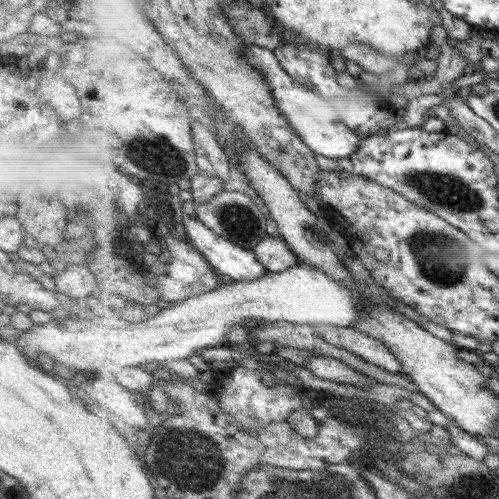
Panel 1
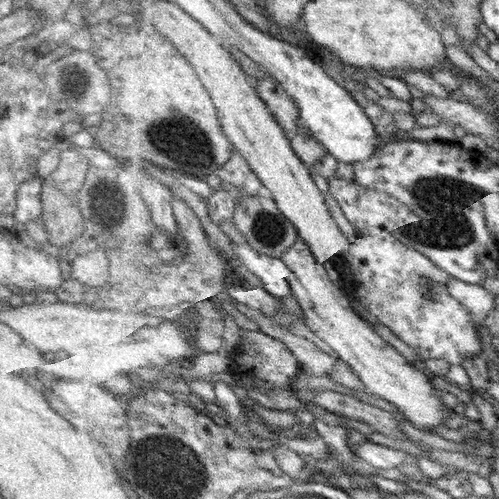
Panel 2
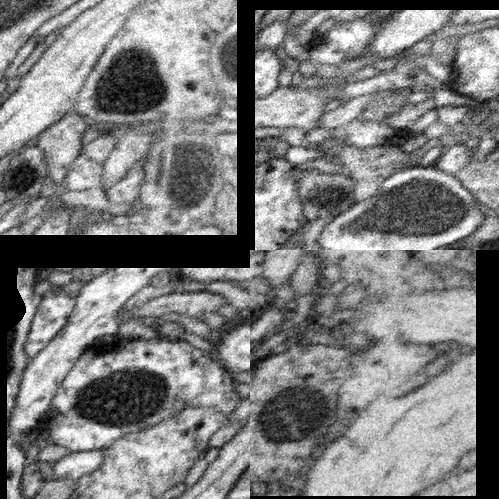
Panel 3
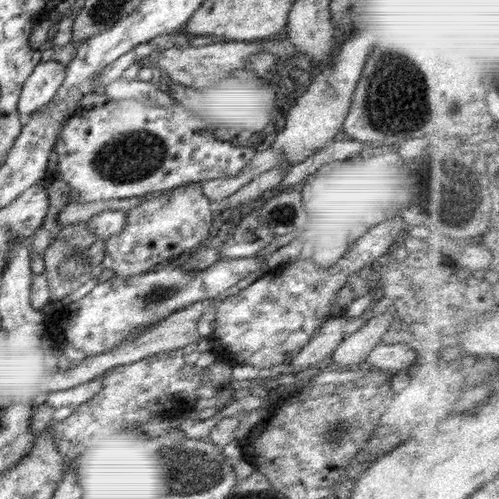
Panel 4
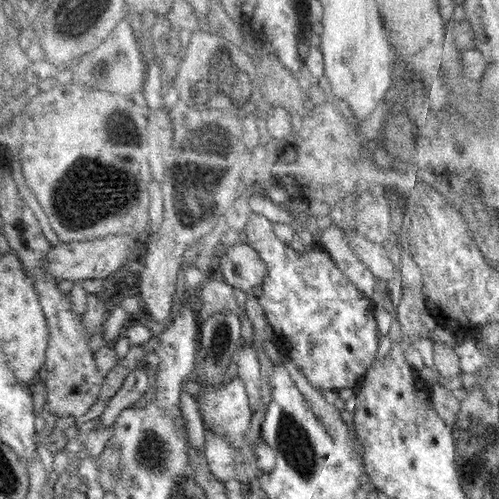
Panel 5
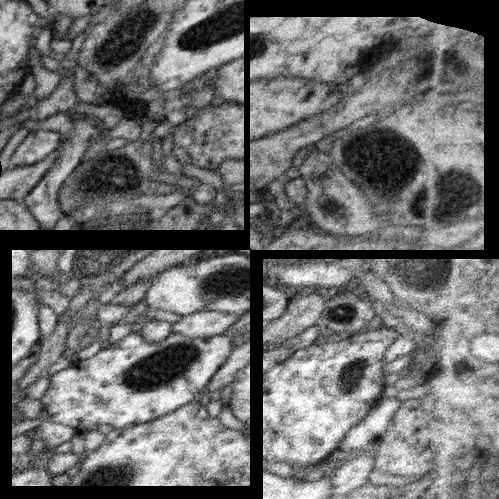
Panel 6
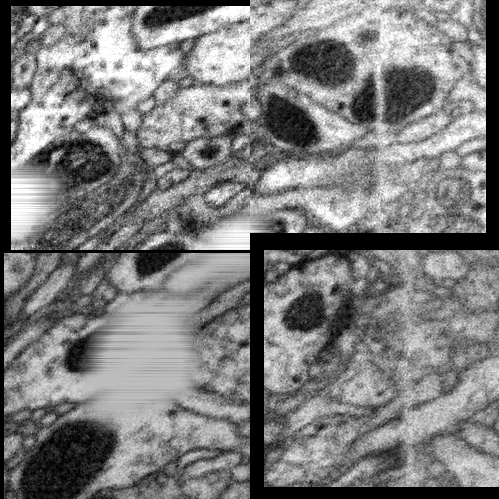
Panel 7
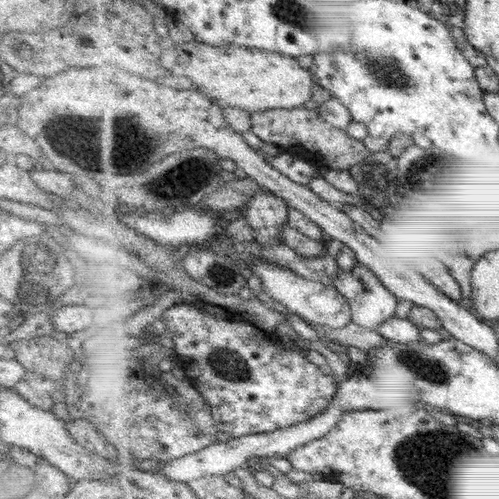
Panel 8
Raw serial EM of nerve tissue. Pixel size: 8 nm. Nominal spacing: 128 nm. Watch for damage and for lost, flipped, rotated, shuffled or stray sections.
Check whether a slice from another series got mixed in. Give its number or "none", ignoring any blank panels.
none

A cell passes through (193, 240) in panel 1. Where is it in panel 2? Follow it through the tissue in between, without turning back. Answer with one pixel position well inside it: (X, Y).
(272, 272)

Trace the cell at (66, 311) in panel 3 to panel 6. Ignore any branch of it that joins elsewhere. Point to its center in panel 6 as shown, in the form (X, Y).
(39, 144)

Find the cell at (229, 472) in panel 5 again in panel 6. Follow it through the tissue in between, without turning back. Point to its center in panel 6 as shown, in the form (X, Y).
(179, 290)

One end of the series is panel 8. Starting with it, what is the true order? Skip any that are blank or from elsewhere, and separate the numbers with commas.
8, 7, 6, 5, 4, 3, 2, 1

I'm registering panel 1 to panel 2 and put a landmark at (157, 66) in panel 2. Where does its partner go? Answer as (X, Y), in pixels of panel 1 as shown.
(120, 73)

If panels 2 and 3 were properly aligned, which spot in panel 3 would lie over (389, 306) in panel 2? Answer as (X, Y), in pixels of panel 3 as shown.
(134, 489)

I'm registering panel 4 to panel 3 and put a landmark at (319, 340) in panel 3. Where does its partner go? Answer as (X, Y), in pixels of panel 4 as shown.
(359, 356)

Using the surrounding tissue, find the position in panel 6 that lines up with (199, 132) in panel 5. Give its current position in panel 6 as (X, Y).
(481, 271)

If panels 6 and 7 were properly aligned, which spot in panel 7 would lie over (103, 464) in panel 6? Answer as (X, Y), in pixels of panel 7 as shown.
(59, 439)

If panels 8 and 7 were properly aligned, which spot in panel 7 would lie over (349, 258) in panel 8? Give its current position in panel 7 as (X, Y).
(168, 241)

